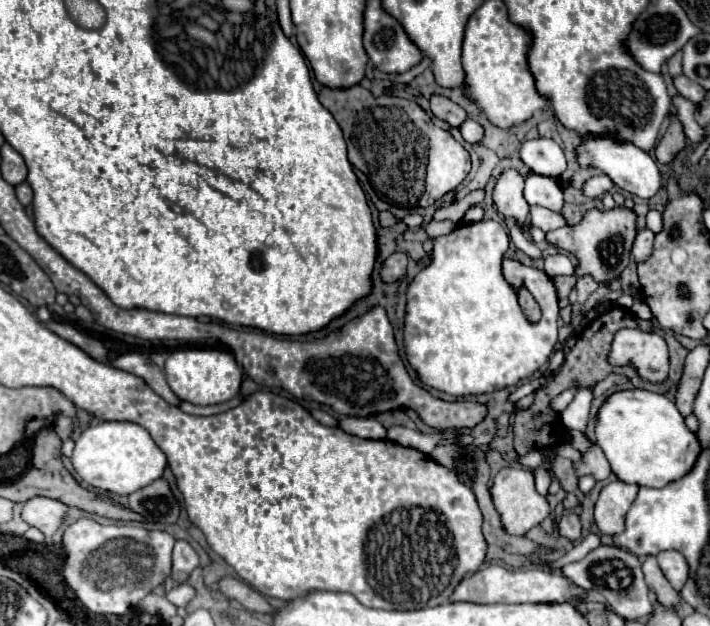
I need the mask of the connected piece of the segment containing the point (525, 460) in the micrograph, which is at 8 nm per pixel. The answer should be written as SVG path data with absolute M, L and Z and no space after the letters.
M529 450L525 456L517 456L515 462L523 464L523 466L539 466L541 464L541 454L537 450Z

